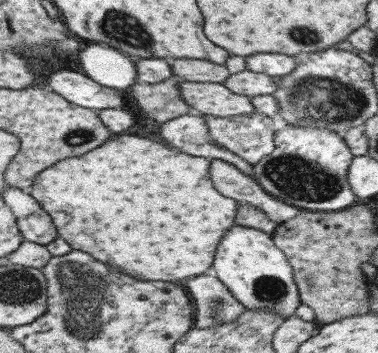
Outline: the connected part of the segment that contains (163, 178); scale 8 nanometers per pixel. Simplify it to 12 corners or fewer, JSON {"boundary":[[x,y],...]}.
{"boundary":[[116,136],[30,196],[71,250],[202,274],[236,202],[208,162]]}

